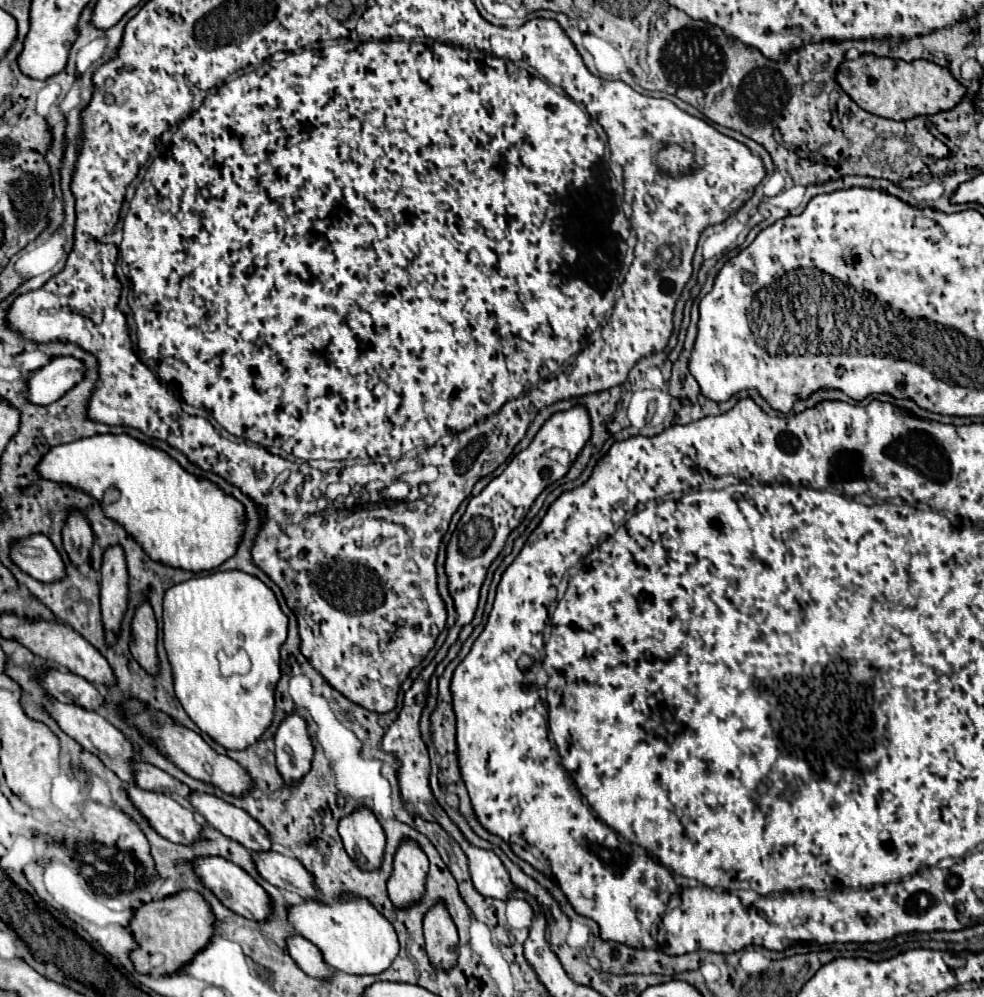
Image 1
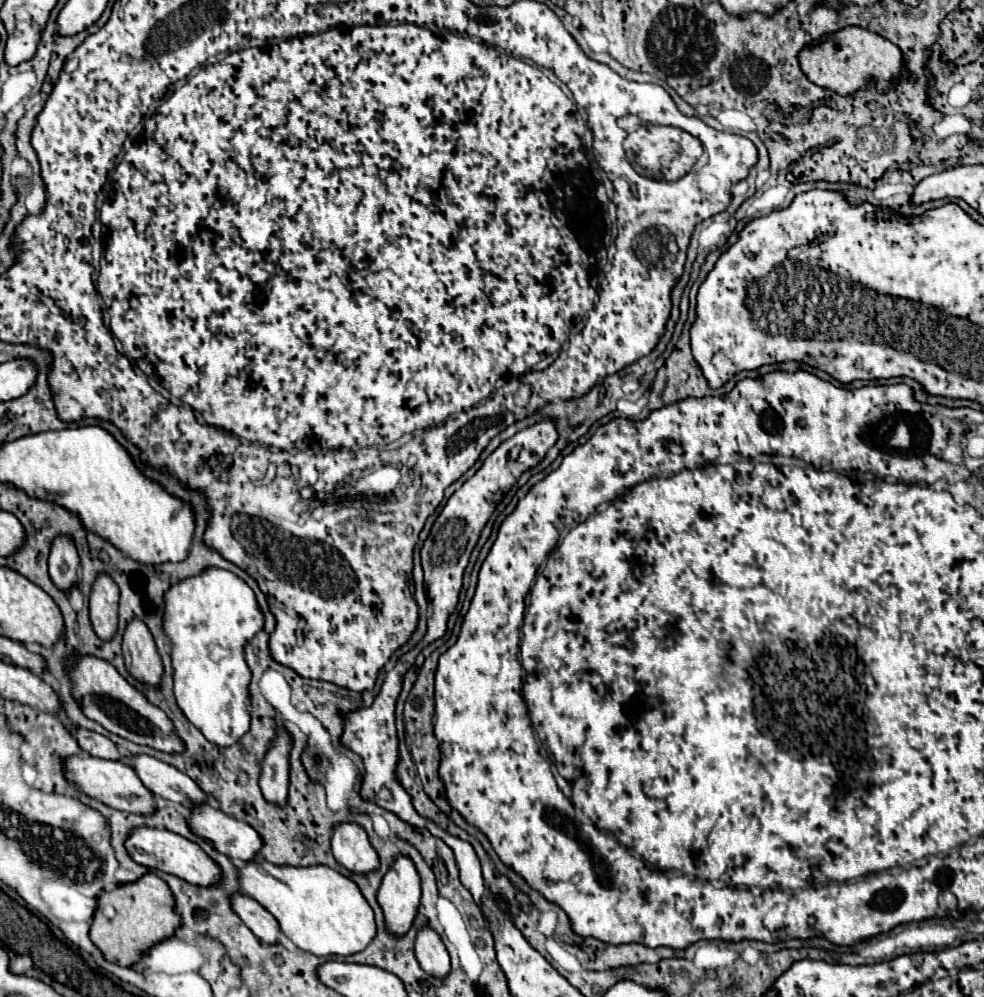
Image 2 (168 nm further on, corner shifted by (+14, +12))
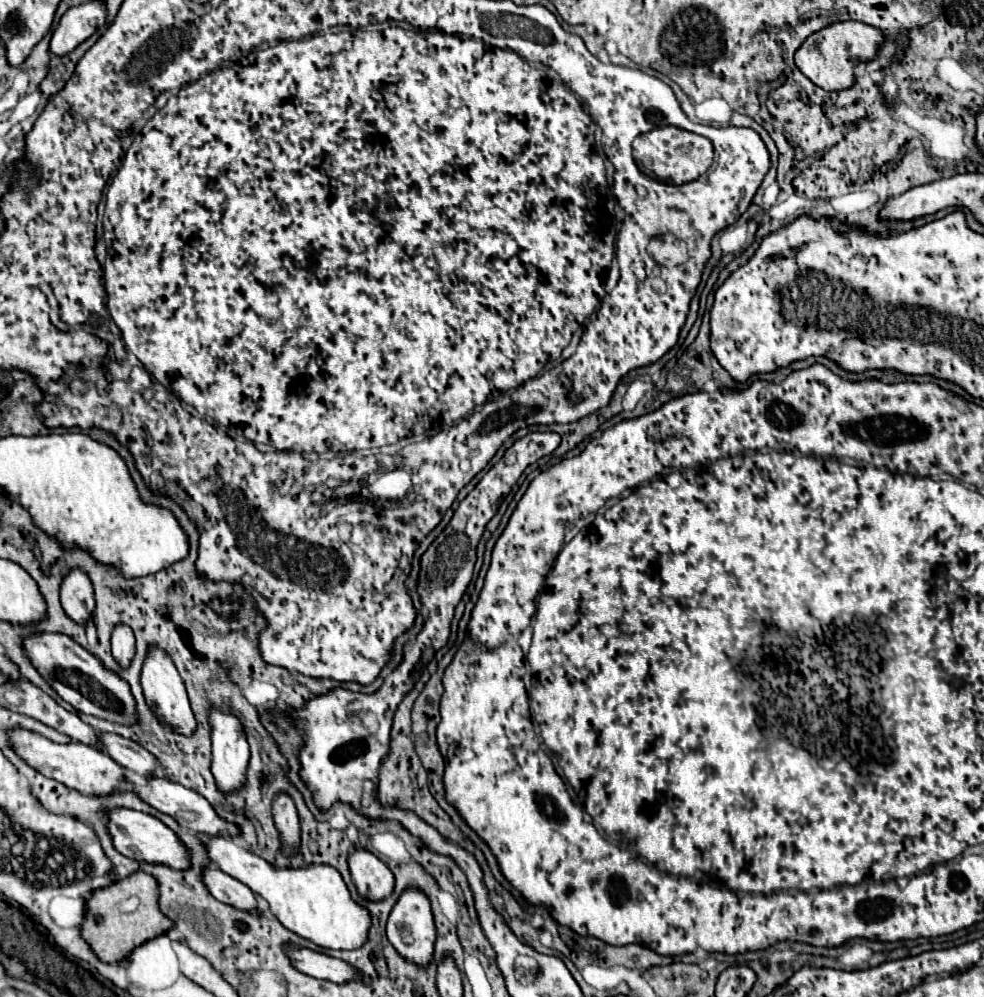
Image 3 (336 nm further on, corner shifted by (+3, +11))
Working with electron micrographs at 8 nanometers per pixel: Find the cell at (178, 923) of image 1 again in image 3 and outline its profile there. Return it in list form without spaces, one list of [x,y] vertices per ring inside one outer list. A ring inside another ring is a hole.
[[[137,872],[137,874],[131,874],[129,878],[117,880],[111,886],[95,890],[91,894],[91,898],[87,900],[87,916],[83,920],[81,934],[89,942],[89,946],[95,950],[101,962],[117,964],[125,960],[133,952],[133,948],[145,944],[147,940],[163,936],[171,928],[173,928],[173,920],[169,920],[159,910],[159,882],[151,874]],[[129,896],[139,898],[139,908],[131,914],[119,910],[119,902]]]

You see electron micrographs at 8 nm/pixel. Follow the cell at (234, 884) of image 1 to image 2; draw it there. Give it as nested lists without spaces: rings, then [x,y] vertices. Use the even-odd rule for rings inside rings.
[[[134,827],[130,831],[130,837],[126,839],[126,851],[128,855],[148,869],[160,869],[164,873],[176,875],[192,885],[214,885],[220,879],[218,865],[200,849],[200,845],[172,833],[166,829],[152,829],[152,827]]]

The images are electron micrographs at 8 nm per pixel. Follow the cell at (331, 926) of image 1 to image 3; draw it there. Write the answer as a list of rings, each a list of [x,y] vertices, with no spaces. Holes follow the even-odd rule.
[[[203,838],[209,858],[229,876],[237,878],[259,894],[271,908],[273,916],[291,932],[311,940],[321,948],[357,950],[369,940],[371,914],[351,898],[341,874],[327,864],[309,864],[305,868],[277,868],[261,856],[241,848],[231,838]]]

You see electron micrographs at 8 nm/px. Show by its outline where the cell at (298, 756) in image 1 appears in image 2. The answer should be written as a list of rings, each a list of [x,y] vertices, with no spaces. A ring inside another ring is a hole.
[[[280,731],[268,749],[262,761],[260,789],[268,803],[284,805],[288,797],[288,753],[292,747],[292,739],[286,731]]]

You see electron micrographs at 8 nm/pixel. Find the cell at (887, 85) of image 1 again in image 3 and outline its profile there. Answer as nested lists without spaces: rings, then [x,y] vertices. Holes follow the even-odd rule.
[[[837,22],[825,30],[811,34],[795,54],[797,68],[819,88],[823,90],[845,90],[855,84],[855,68],[861,62],[877,58],[879,48],[883,46],[885,36],[879,28],[863,22]]]

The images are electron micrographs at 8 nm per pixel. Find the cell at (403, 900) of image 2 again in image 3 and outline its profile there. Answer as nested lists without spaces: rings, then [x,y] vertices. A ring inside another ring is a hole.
[[[405,888],[405,892],[399,896],[397,904],[393,906],[387,922],[387,938],[395,946],[395,950],[409,962],[417,962],[421,966],[427,966],[433,956],[433,942],[435,942],[435,924],[431,914],[429,898],[419,888]]]

